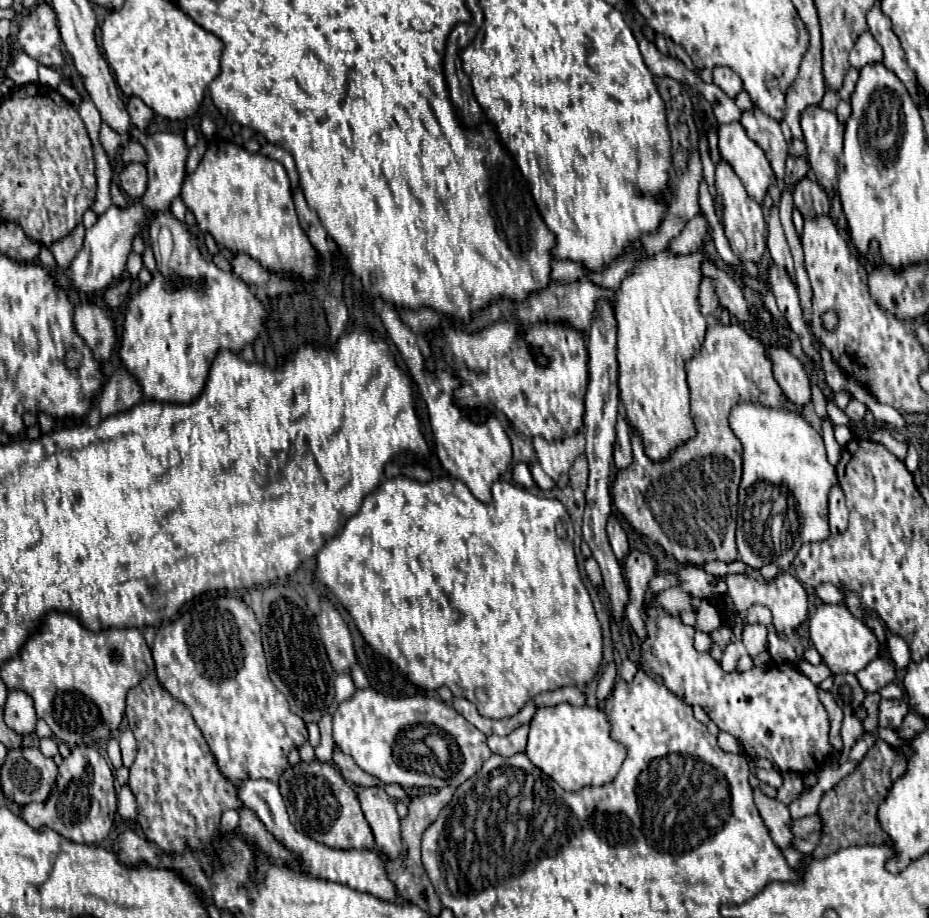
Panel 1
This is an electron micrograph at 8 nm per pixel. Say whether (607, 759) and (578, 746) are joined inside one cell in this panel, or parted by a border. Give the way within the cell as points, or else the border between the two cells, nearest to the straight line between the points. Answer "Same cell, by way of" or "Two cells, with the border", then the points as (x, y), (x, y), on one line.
Same cell, by way of (593, 756)

